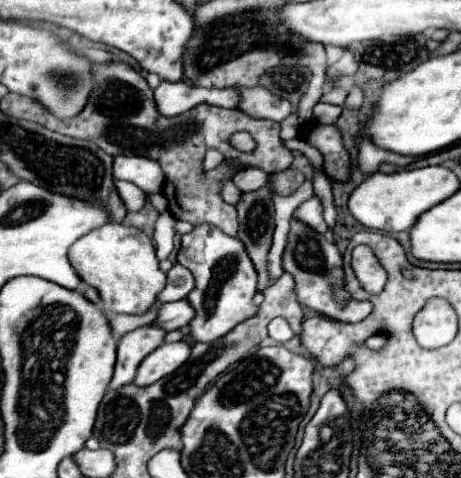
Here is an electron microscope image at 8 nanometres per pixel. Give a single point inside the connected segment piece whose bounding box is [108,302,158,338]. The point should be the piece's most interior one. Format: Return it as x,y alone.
121,324

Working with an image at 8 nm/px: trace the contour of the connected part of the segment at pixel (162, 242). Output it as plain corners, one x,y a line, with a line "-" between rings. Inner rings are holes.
162,212
158,222
156,222
154,240
156,240
156,256
158,256
158,260
166,260
170,250
172,250
174,222
176,222
176,218
172,218
170,212

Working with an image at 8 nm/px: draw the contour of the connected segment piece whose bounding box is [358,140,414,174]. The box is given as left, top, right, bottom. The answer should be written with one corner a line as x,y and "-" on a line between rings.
368,140
362,142
360,154
358,154
358,170
360,170
362,174
374,174
374,172
378,172
380,164
394,164
394,166
398,166
398,168
404,168
404,166
408,166
408,164
412,164
412,162
414,162
414,158
388,154
386,150
374,148

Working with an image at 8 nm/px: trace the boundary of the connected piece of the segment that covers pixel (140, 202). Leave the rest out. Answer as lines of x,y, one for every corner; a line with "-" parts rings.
116,182
116,190
118,190
128,212
138,212
138,210
144,208
146,194
138,186
134,186
130,182

